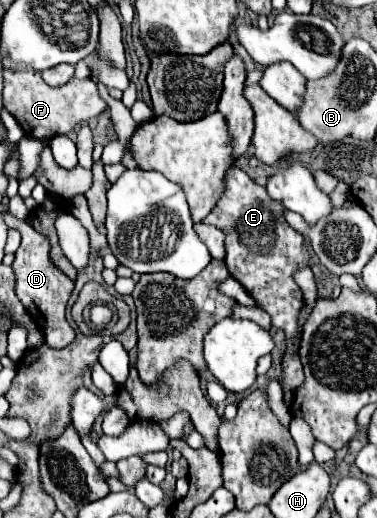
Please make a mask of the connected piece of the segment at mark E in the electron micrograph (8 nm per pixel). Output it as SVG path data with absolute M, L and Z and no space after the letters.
M232 167L226 175L226 191L214 205L214 209L206 215L204 223L216 225L226 233L226 269L228 273L240 281L240 285L262 305L262 309L272 317L272 325L282 329L288 339L286 353L282 357L282 391L284 403L290 405L296 389L304 381L302 363L298 347L294 347L294 337L300 335L298 313L304 307L304 297L300 287L294 283L294 269L308 265L308 249L304 237L298 235L282 217L284 207L272 201L264 187L256 185L242 169Z

